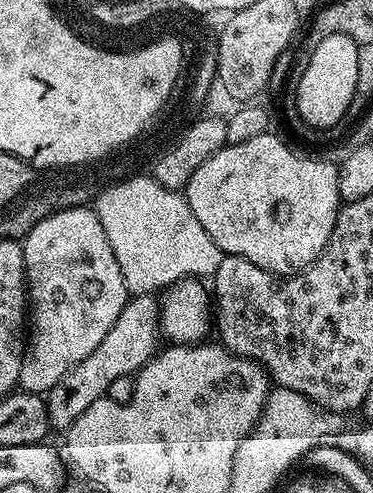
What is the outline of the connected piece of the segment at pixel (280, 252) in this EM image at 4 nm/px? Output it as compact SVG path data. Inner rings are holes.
M266 132L258 135L258 139L246 139L246 143L225 145L217 153L210 155L210 159L206 159L206 163L202 163L198 167L198 171L194 171L194 175L190 175L188 184L184 186L182 192L188 198L190 211L194 211L194 215L198 215L198 223L202 223L202 227L206 227L206 235L210 235L210 239L214 239L214 243L218 243L221 254L229 257L250 259L250 263L254 263L270 273L291 275L305 269L322 252L330 237L330 231L334 231L336 215L340 212L342 204L340 192L338 191L338 175L340 171L333 162L327 159L315 161L312 157L299 157L298 154L291 153L278 138L272 136L271 132Z

